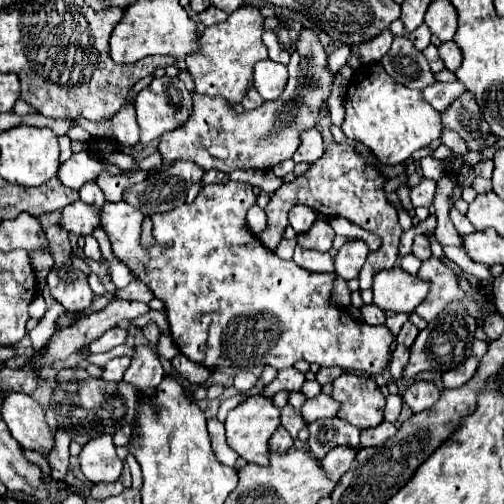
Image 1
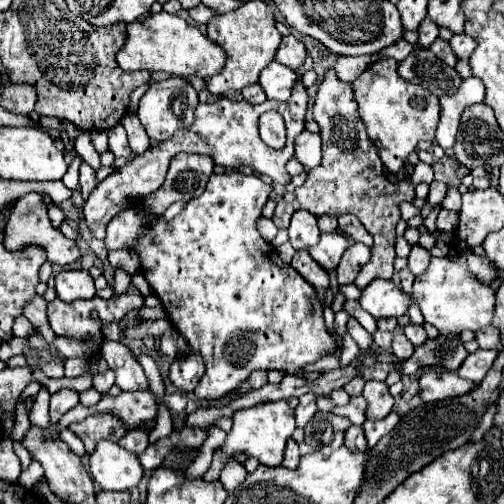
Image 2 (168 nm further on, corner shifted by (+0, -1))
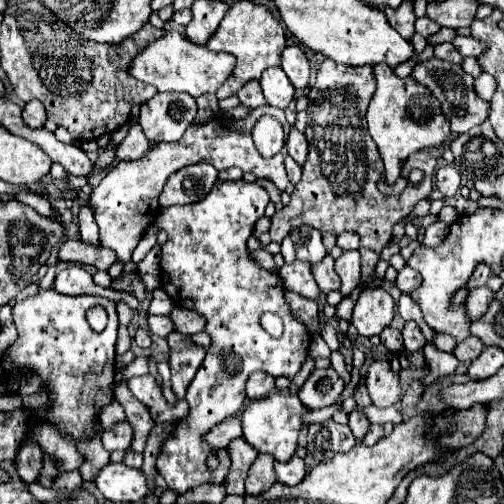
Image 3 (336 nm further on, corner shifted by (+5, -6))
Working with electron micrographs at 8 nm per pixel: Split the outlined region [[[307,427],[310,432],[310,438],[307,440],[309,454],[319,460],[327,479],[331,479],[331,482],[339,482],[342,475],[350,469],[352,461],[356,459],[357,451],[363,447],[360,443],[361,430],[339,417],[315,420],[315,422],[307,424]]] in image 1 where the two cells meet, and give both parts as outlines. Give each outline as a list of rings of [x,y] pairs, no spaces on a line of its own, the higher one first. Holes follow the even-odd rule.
[[[339,417],[324,418],[307,424],[310,438],[307,440],[309,454],[315,459],[322,459],[330,450],[338,446],[353,447],[359,451],[361,430],[341,420]]]
[[[338,446],[320,459],[319,464],[324,470],[324,474],[327,475],[327,479],[337,483],[350,469],[352,461],[356,459],[356,454],[357,451],[353,450],[353,447]]]

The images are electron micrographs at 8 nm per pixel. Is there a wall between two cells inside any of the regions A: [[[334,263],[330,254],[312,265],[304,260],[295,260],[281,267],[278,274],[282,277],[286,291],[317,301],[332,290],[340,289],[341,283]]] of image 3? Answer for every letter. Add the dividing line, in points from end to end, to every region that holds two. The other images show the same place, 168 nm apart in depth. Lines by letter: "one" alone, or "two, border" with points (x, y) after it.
A: two, border (311, 265), (310, 271), (323, 295)

